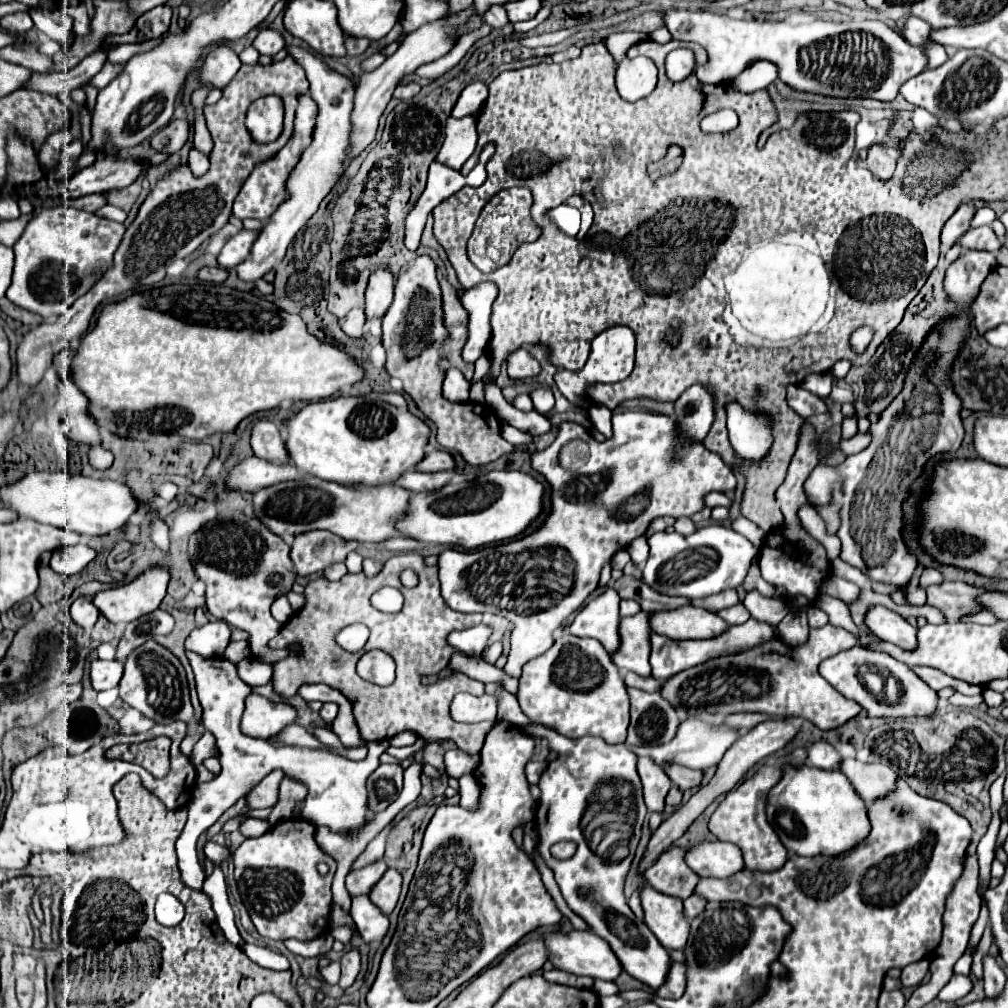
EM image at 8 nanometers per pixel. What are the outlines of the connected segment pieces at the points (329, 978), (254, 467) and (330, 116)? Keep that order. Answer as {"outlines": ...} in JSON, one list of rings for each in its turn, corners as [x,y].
{"outlines":[[[[330,961],[326,967],[320,969],[320,975],[322,975],[322,979],[324,979],[326,983],[330,983],[330,985],[338,983],[338,979],[340,979],[340,963],[338,963],[338,961]]],[[[250,457],[240,461],[228,475],[226,483],[234,491],[256,491],[274,483],[296,479],[296,467],[278,467],[278,463],[264,463],[264,459]]],[[[286,47],[288,55],[294,57],[296,63],[300,63],[306,71],[306,77],[310,81],[310,97],[318,105],[318,119],[312,135],[312,143],[302,153],[298,165],[292,169],[286,191],[288,199],[284,199],[278,209],[268,217],[264,229],[260,231],[258,239],[252,245],[252,261],[244,261],[236,267],[236,273],[242,281],[254,281],[268,273],[276,263],[282,261],[288,245],[292,243],[294,235],[308,223],[308,219],[318,211],[322,199],[334,189],[346,167],[350,165],[350,143],[352,143],[352,109],[354,109],[354,93],[356,85],[350,77],[330,69],[320,57],[312,57],[302,47]]]]}

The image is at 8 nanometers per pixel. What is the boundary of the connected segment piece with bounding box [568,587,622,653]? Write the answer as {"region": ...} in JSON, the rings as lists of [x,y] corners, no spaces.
{"region":[[[608,587],[602,595],[588,601],[578,613],[574,623],[570,625],[570,633],[576,637],[592,637],[598,639],[608,653],[620,649],[620,597]]]}

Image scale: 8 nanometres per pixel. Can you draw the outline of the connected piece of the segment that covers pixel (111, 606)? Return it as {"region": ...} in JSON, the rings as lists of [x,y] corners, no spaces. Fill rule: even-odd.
{"region":[[[152,565],[144,573],[140,573],[134,581],[130,581],[128,585],[120,585],[120,587],[114,587],[114,589],[98,591],[92,597],[92,603],[98,607],[98,611],[110,623],[130,623],[130,621],[138,619],[140,615],[146,615],[146,613],[158,609],[158,605],[166,597],[168,583],[170,583],[170,569],[162,567],[162,565]]]}

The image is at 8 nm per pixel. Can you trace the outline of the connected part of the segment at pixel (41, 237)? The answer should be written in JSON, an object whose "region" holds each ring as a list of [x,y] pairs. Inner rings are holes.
{"region":[[[36,207],[36,211],[38,215],[26,225],[22,237],[14,245],[14,277],[6,297],[16,307],[42,315],[44,319],[60,317],[110,267],[126,227],[74,207]]]}

